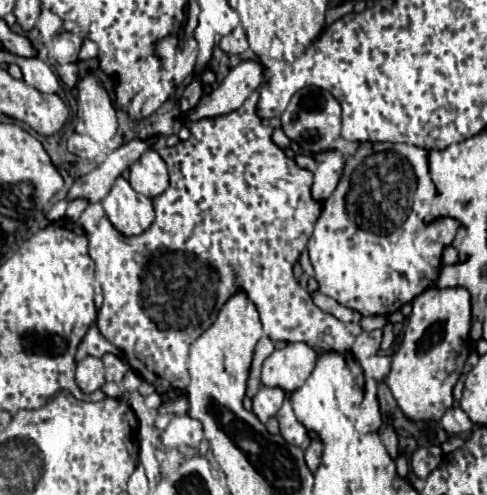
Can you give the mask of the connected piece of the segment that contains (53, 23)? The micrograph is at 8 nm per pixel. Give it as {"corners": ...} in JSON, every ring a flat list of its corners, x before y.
{"corners":[[42,9,42,15,40,15,40,33,44,39,56,35,58,31,62,29,62,19,52,13,50,9]]}

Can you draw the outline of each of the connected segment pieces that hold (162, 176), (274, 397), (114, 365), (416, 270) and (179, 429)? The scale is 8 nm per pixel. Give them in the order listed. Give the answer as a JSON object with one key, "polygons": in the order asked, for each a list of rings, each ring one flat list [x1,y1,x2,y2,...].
{"polygons":[[[148,149,130,167,128,181,136,193,142,193,146,197,156,197,156,195,164,193,164,189,168,189,166,163,154,149]],[[262,385,262,387,258,389,258,393,252,397,252,403,254,403,254,409,252,409,252,411,256,413,256,417,258,417,262,423,266,423,266,421,268,421,270,417,274,417,276,411,282,407,284,397,286,397,286,393,284,393,282,389]],[[104,355,102,361,104,361,104,365,106,365,106,379,120,383,122,377,124,377,124,373,128,371,128,365,126,365,122,359,114,357,114,355]],[[360,143,356,153,346,161,338,189,322,205,322,213,308,241,310,261,320,291,364,317,386,317,434,285,442,269,442,251,452,243,460,227,460,223,452,219,424,223,434,195,436,187,428,173,426,149,404,143]],[[182,415,182,417,174,417,170,421,170,425,166,427,162,441,164,447,178,447,178,445,188,445,188,447,198,447,202,441,204,433,202,433,202,425,200,421]]]}

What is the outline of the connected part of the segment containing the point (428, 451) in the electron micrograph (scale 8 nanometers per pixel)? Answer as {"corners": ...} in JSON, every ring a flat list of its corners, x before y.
{"corners":[[418,447,410,457,412,473,420,479,428,477,432,469,436,469,442,461,442,449,440,447]]}

